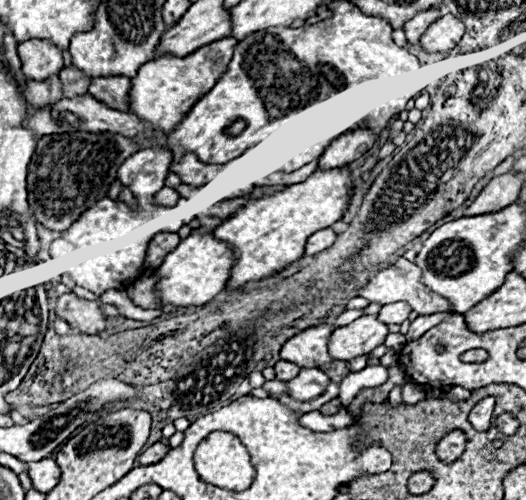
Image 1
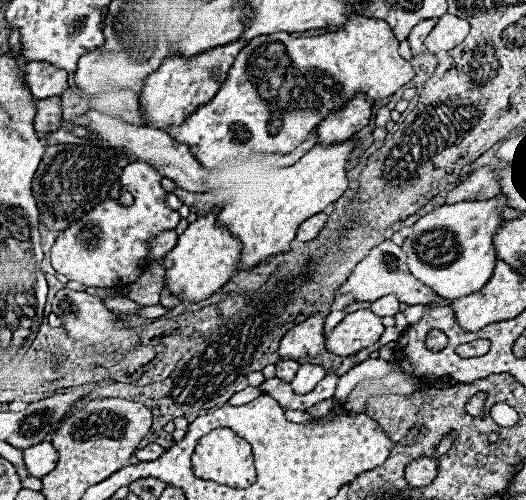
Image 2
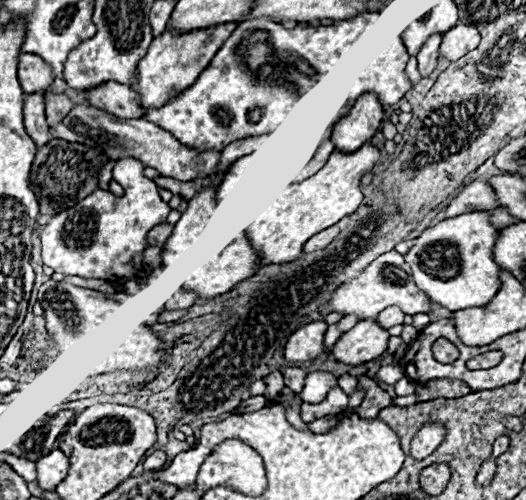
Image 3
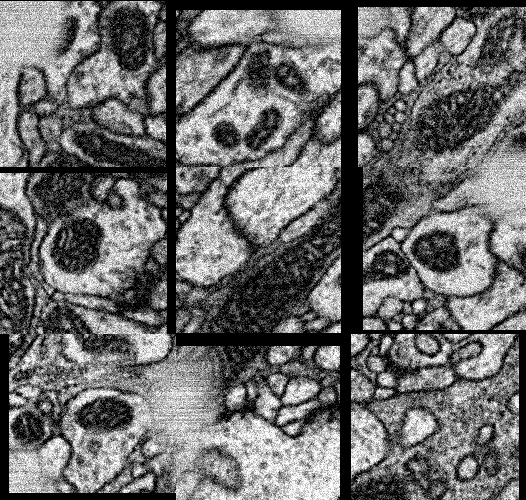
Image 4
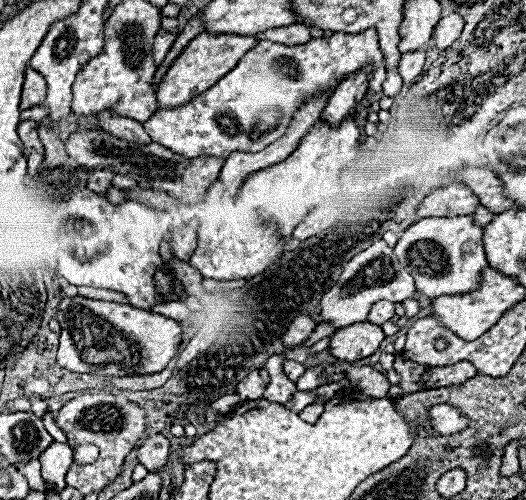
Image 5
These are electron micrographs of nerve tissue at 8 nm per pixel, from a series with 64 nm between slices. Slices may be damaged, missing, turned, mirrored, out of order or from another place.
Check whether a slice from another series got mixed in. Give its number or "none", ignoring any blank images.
none

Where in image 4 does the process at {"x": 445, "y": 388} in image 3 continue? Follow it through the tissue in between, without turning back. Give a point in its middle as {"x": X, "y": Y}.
{"x": 432, "y": 379}

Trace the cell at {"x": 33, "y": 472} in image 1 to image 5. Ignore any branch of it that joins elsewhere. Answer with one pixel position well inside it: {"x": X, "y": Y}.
{"x": 58, "y": 460}

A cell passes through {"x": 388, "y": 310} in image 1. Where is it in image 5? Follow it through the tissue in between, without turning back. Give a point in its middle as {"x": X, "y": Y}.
{"x": 382, "y": 312}

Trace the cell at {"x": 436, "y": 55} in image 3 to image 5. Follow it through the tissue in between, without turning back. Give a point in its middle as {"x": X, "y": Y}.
{"x": 411, "y": 65}

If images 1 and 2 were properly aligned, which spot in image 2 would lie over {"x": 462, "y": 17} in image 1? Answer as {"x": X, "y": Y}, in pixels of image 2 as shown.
{"x": 463, "y": 20}

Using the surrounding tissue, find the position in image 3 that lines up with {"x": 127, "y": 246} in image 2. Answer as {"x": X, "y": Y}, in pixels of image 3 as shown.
{"x": 119, "y": 238}

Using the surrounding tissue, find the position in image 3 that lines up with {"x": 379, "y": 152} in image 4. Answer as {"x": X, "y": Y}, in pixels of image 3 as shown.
{"x": 384, "y": 158}

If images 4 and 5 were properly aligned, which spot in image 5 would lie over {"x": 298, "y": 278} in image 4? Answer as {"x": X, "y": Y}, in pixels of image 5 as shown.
{"x": 316, "y": 277}

